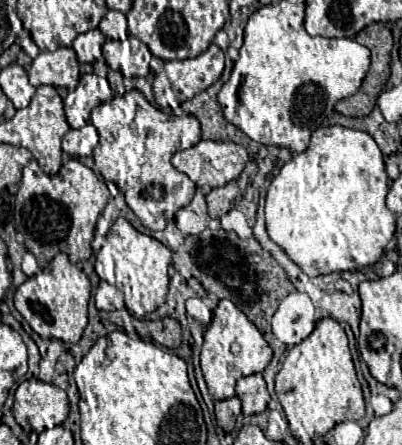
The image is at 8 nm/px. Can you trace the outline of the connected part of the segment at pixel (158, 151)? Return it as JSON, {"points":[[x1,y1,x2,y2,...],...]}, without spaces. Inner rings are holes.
{"points":[[130,90,123,96,114,97,112,102,104,102,104,106,96,106,96,110,92,110,92,124,100,136,100,144,94,150,94,168,104,180,110,180,118,186,118,190,126,196,126,204,148,230,164,230,168,218,194,198,196,185,186,174,178,172,170,160,178,150,192,148,200,142,200,122,196,122,192,116,168,116,150,106,142,92]]}

